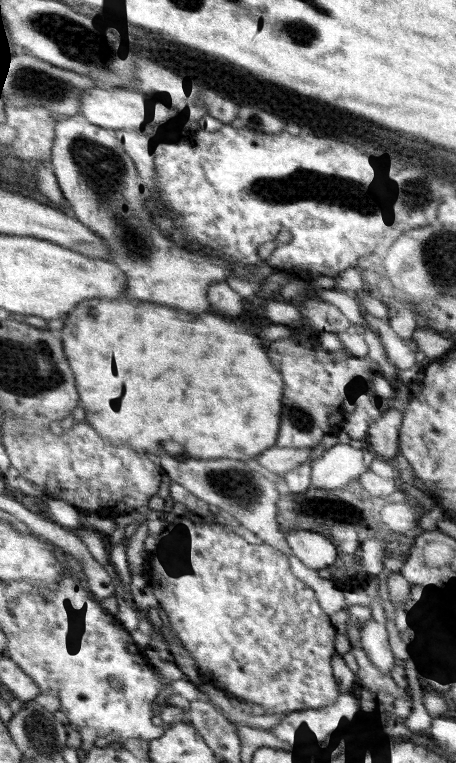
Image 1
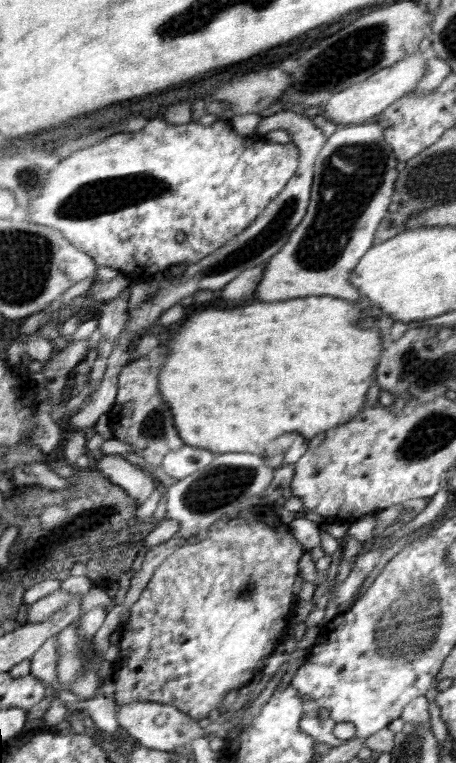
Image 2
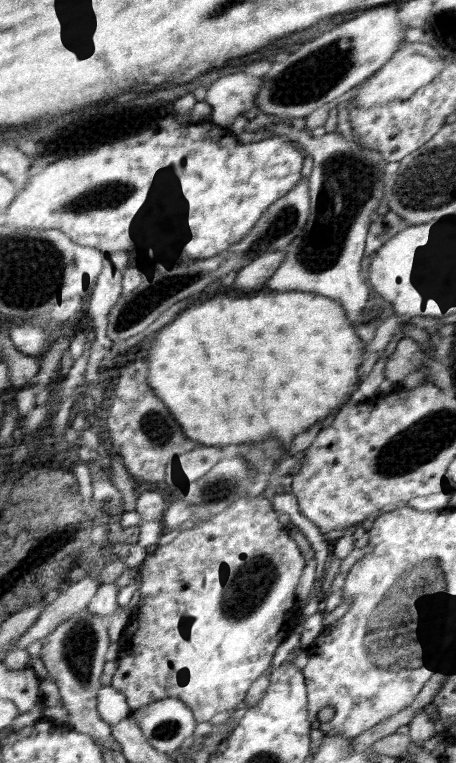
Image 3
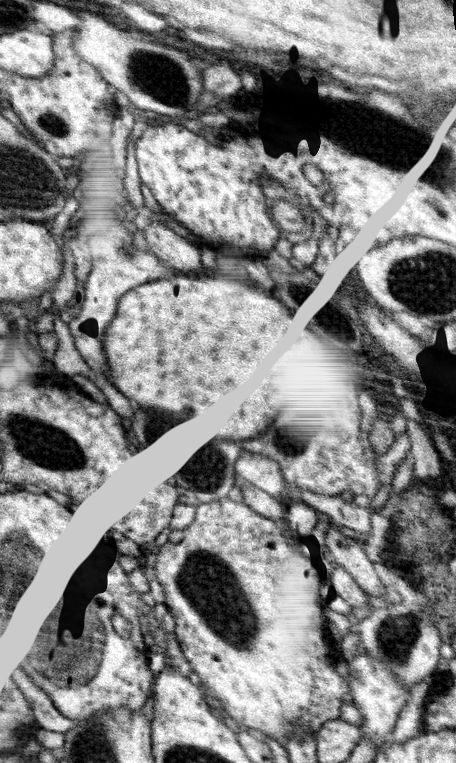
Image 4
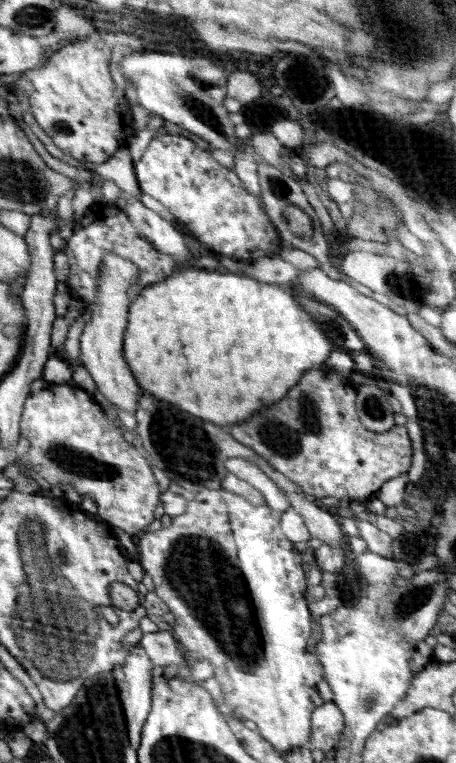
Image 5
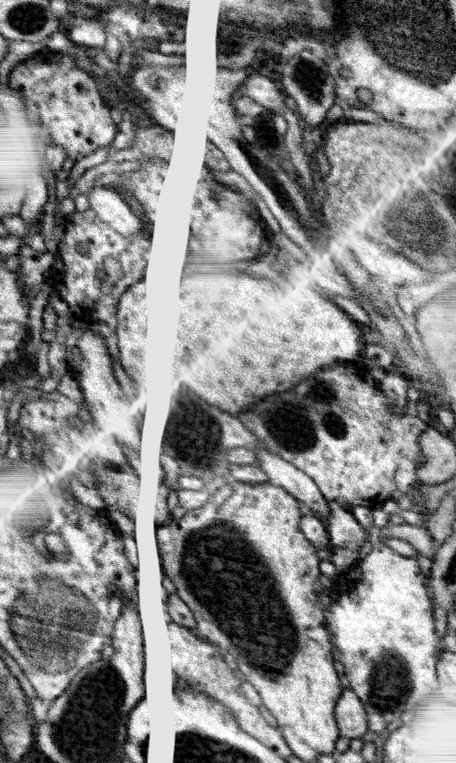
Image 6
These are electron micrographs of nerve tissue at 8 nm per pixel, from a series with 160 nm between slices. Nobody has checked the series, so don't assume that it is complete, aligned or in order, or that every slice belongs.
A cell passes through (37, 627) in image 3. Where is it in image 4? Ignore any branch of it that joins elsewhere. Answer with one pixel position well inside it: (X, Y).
(349, 554)

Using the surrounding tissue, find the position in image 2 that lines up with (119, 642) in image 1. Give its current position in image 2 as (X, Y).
(336, 642)

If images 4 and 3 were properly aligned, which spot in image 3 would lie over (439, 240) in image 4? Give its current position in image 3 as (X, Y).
(21, 236)

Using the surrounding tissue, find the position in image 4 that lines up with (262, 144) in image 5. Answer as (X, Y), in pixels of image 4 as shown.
(252, 136)

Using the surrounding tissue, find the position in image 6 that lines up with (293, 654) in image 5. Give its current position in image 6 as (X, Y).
(310, 650)

